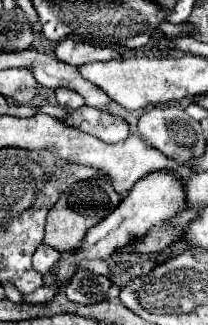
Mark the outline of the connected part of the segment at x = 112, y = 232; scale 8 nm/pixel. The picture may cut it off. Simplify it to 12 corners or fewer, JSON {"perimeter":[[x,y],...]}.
{"perimeter":[[170,172],[136,182],[56,268],[58,282],[24,296],[50,302],[84,258],[108,258],[154,224],[186,210]]}

